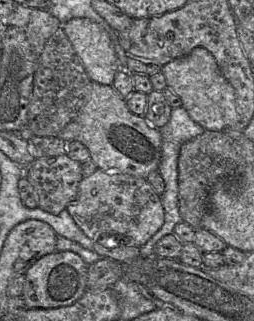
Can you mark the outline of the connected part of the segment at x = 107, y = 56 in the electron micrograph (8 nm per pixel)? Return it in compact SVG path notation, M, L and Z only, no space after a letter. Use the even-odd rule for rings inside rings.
M73 18L62 27L90 79L113 85L119 61L108 33L86 18Z

